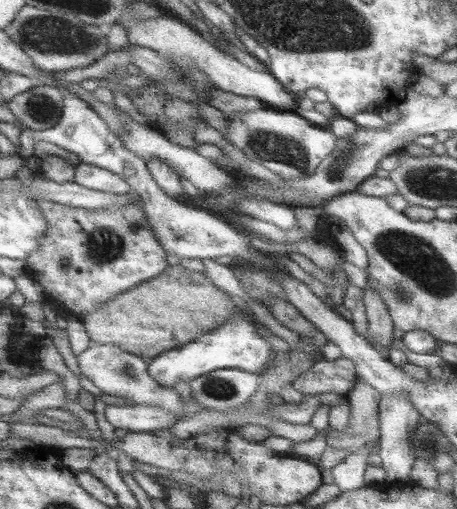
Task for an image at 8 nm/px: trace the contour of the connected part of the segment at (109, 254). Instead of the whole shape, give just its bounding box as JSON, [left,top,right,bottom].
[26,199,168,319]

